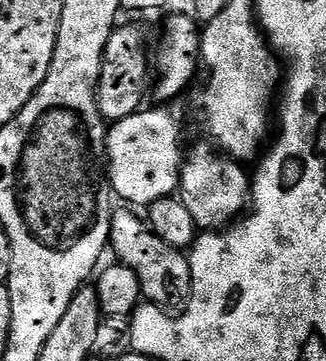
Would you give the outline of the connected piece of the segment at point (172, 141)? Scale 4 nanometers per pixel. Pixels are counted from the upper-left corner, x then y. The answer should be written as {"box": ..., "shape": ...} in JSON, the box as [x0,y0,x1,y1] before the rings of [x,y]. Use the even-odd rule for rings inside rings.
{"box":[107,108,185,208],"shape":[[[144,108],[138,114],[125,116],[107,131],[107,181],[116,199],[124,198],[132,207],[146,208],[157,200],[170,198],[179,188],[179,170],[183,167],[185,145],[179,122],[167,110]]]}

